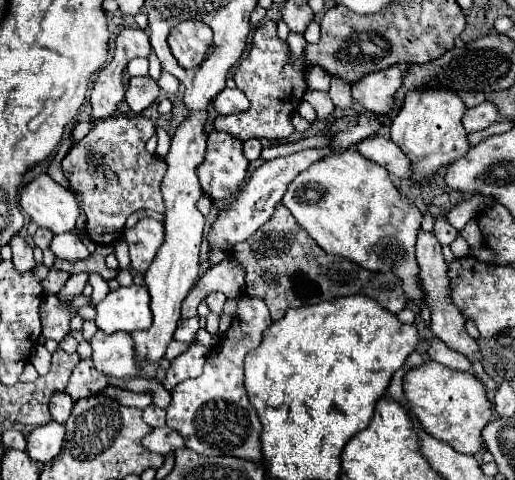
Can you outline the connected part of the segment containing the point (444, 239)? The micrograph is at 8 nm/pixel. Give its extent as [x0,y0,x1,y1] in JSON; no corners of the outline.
[433,216,457,246]

